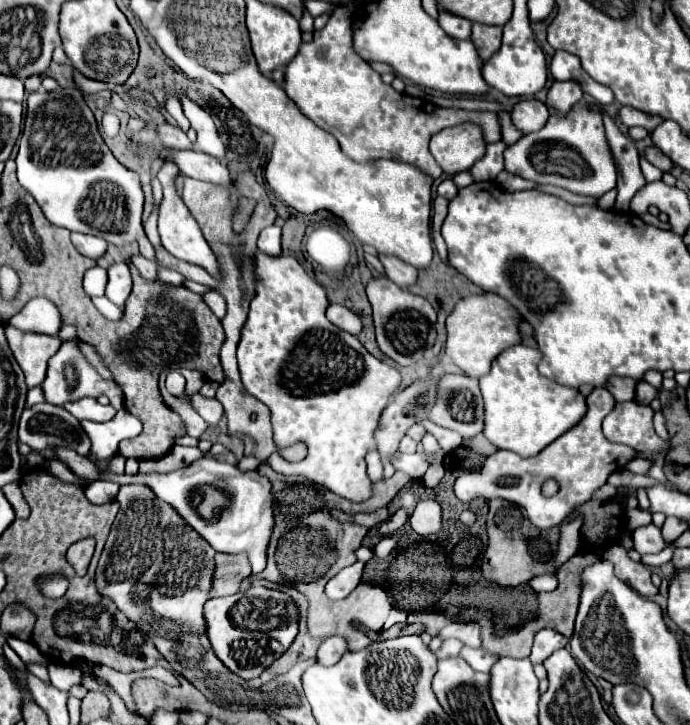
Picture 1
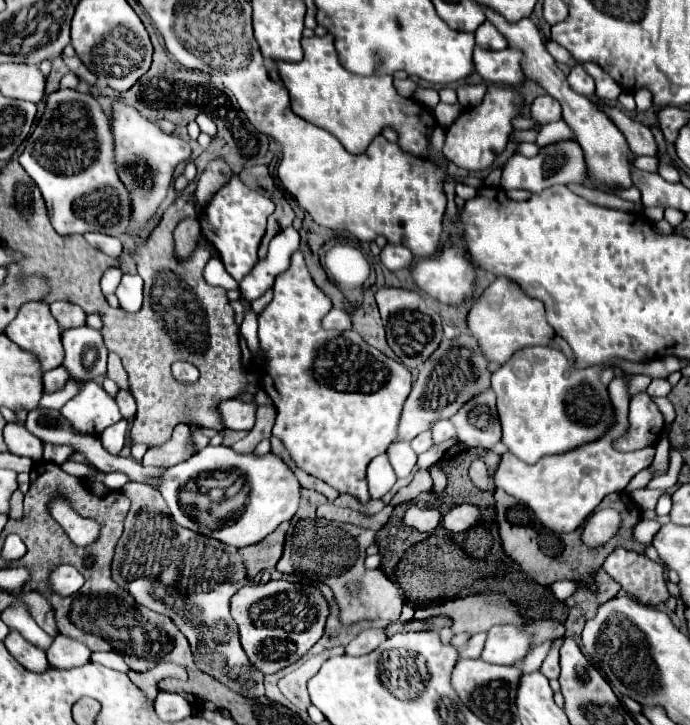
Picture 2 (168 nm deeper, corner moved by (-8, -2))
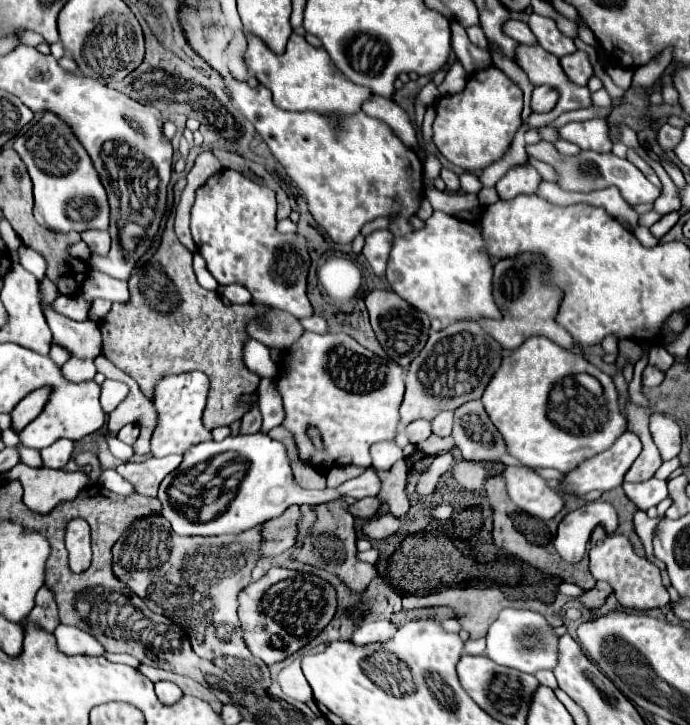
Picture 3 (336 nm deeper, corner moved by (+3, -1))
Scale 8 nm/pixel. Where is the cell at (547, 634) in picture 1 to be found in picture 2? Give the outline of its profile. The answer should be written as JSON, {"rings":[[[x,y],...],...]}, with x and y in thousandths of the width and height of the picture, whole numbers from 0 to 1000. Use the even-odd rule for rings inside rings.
{"rings":[[[813,883],[804,886],[804,891],[799,894],[796,905],[790,908],[790,913],[784,919],[784,930],[793,932],[796,938],[801,938],[801,935],[810,932],[810,891],[813,891]]]}

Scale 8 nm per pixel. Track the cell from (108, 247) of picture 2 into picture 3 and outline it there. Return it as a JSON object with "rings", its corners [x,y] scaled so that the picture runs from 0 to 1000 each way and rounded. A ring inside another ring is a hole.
{"rings":[[[122,319],[119,332],[128,335],[133,349],[154,352],[159,346],[159,324],[157,324],[157,319]]]}

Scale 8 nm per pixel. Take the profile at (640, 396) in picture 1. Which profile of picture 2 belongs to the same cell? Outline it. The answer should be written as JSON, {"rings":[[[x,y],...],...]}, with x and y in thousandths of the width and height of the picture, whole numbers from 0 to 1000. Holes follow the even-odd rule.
{"rings":[[[949,521],[938,535],[941,546],[967,546],[970,541],[972,541],[972,530],[967,524],[961,524],[961,521]]]}

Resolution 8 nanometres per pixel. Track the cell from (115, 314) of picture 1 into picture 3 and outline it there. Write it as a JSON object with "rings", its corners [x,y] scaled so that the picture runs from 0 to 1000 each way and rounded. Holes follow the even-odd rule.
{"rings":[[[139,412],[133,415],[133,426],[130,426],[130,440],[133,443],[145,443],[157,429],[159,429],[159,415],[154,415],[154,412]]]}

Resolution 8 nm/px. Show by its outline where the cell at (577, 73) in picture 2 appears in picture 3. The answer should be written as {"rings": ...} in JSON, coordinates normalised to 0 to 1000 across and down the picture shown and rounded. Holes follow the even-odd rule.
{"rings":[[[835,70],[829,76],[820,76],[817,81],[812,81],[812,90],[817,95],[817,101],[823,103],[823,109],[835,117],[849,117],[855,103],[861,101],[855,79],[846,70]]]}

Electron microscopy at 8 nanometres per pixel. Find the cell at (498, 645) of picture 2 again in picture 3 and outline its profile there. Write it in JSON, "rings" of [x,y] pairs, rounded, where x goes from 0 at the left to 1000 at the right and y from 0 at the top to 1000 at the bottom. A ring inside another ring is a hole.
{"rings":[[[730,840],[725,851],[710,862],[704,876],[704,903],[730,920],[751,923],[774,931],[783,923],[800,923],[806,917],[806,876],[783,846],[759,840]]]}

